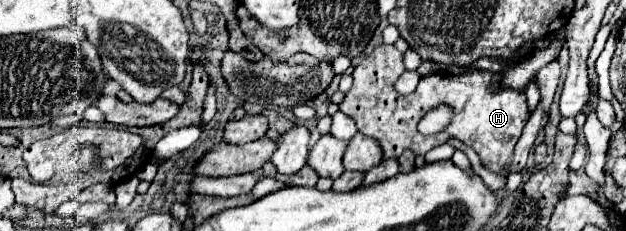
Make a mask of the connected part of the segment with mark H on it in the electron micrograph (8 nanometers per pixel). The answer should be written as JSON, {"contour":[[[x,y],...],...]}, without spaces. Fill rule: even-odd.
{"contour":[[[379,45],[369,57],[365,57],[353,71],[353,87],[345,93],[339,109],[353,117],[357,129],[379,141],[383,149],[383,159],[401,157],[405,149],[411,149],[415,155],[427,155],[433,147],[447,143],[449,137],[463,141],[473,147],[481,157],[483,165],[501,173],[503,165],[507,165],[513,157],[513,147],[521,137],[521,131],[529,119],[529,107],[523,91],[501,89],[497,81],[501,73],[477,71],[471,75],[451,75],[451,73],[433,73],[419,81],[419,87],[403,97],[395,91],[395,81],[405,71],[403,54],[393,45]],[[439,105],[449,105],[455,115],[451,123],[437,135],[421,135],[417,131],[417,123]]]}

